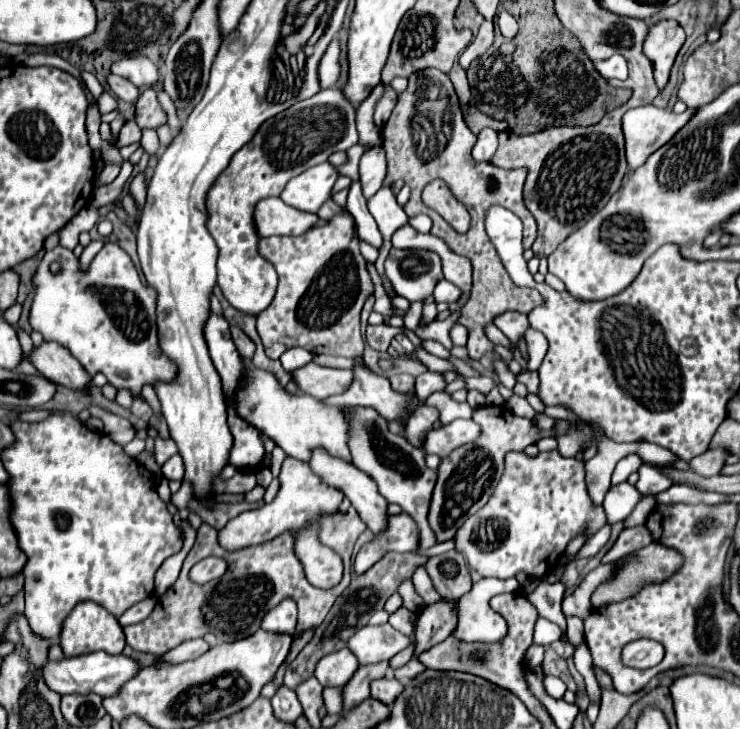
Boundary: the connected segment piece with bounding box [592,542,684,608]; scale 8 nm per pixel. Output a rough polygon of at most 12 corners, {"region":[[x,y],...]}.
{"region":[[658,542],[632,552],[592,594],[602,608],[674,576],[684,556]]}

